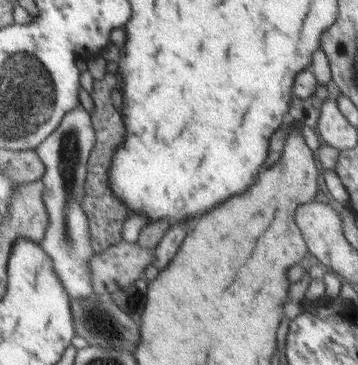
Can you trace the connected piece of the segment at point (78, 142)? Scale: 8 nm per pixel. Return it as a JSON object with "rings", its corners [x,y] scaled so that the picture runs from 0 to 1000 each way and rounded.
{"rings":[[[221,285],[182,307],[162,348],[98,408],[123,471],[117,548],[134,589],[134,619],[112,674],[140,699],[151,745],[162,753],[193,816],[243,816],[260,805],[249,764],[246,710],[265,693],[249,666],[240,584],[226,573],[240,441],[265,392],[251,315]]]}

